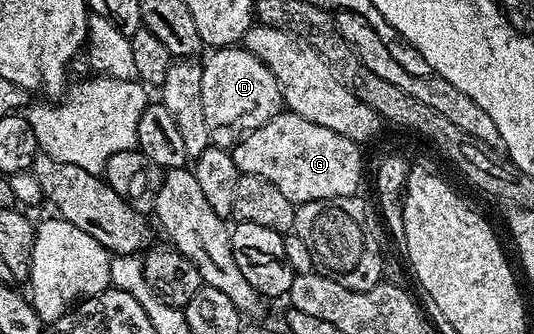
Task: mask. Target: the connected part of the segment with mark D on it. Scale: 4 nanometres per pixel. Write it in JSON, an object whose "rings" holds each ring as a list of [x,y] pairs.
{"rings":[[[244,46],[216,48],[202,64],[200,102],[204,102],[204,123],[208,125],[211,145],[227,150],[246,133],[264,126],[283,111],[282,91],[268,66]]]}

